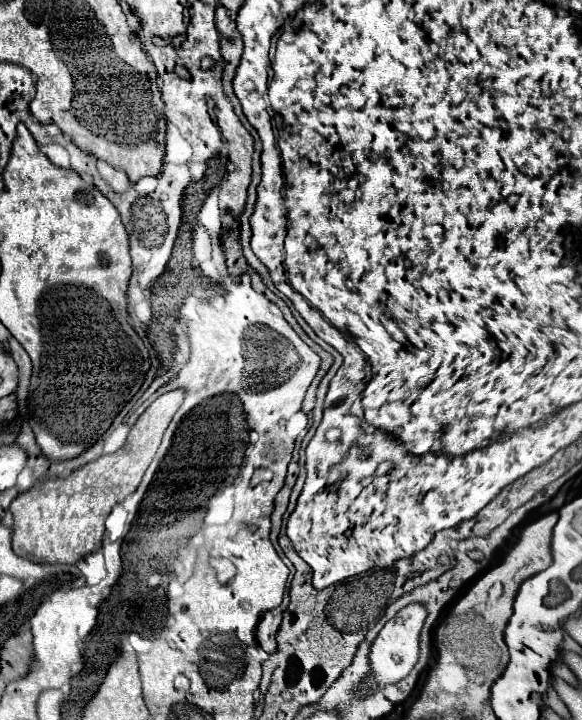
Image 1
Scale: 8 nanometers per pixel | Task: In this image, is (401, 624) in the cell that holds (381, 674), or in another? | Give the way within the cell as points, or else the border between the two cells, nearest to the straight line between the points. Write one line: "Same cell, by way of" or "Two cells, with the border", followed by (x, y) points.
Same cell, by way of (384, 667)

